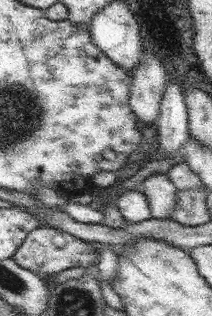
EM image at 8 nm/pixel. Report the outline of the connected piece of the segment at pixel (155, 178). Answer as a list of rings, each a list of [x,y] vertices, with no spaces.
[[[153,173],[146,178],[141,186],[147,196],[152,217],[157,219],[171,218],[178,189],[169,179],[168,174]]]

